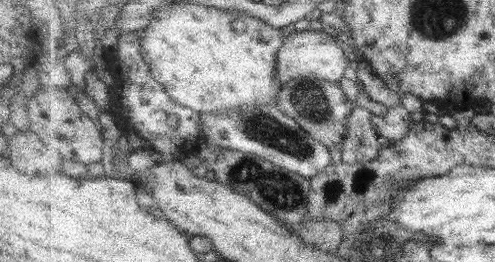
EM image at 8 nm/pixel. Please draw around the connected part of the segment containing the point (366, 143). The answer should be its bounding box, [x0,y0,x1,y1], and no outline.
[342,107,381,165]

